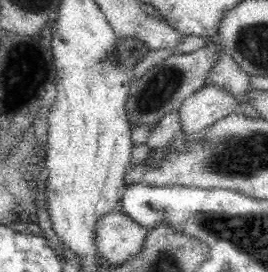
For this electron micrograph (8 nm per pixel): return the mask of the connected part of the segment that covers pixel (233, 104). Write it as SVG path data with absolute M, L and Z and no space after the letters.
M209 83L177 109L181 135L184 139L191 139L224 116L241 112L242 101L245 103L245 93L241 98L234 97Z

